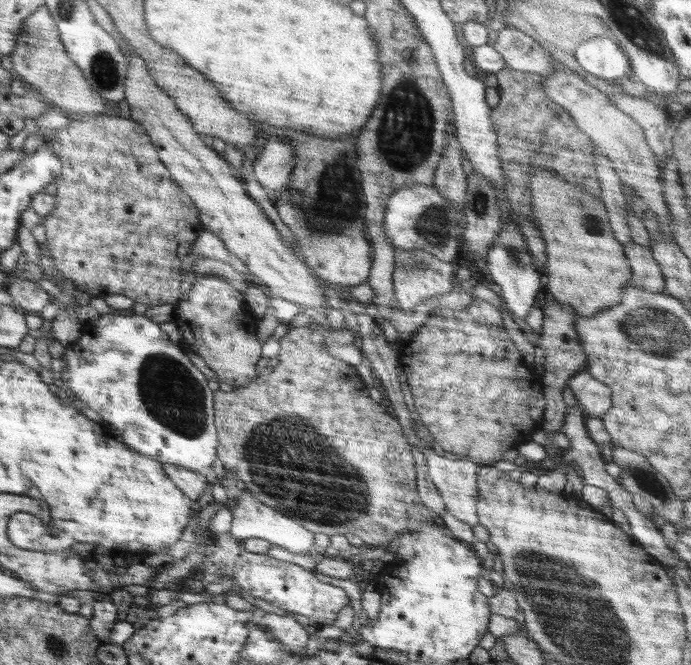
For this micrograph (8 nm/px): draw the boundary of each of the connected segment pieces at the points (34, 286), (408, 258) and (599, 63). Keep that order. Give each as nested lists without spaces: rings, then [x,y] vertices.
[[[22,277],[6,286],[6,290],[12,296],[12,306],[26,313],[38,314],[53,300],[37,283]]]
[[[395,249],[395,267],[393,270],[392,280],[394,285],[397,305],[404,314],[410,316],[423,300],[436,295],[450,292],[454,286],[458,286],[455,280],[456,267],[452,262],[442,262],[440,259],[432,256],[425,250],[400,250]]]
[[[606,36],[580,44],[574,52],[574,58],[582,66],[582,70],[604,80],[624,76],[631,63],[621,46]]]

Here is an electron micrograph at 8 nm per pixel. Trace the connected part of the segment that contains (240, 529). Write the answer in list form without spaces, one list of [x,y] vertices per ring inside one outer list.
[[[250,491],[241,492],[237,498],[237,505],[231,511],[233,512],[233,521],[229,533],[241,542],[247,538],[263,538],[276,547],[283,547],[290,552],[302,555],[310,553],[310,549],[315,543],[314,533],[304,528],[299,520],[266,506],[254,498]]]

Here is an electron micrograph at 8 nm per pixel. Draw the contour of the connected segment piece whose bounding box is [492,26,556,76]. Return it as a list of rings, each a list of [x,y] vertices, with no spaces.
[[[516,27],[500,29],[492,48],[496,49],[508,68],[542,76],[555,71],[556,61],[550,54],[538,41]]]

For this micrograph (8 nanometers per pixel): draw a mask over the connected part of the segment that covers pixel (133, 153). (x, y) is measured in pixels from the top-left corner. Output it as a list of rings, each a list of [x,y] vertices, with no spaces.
[[[83,114],[79,117],[72,117],[68,127],[63,127],[55,131],[54,139],[46,141],[46,146],[53,150],[55,155],[59,156],[61,162],[61,173],[55,176],[57,202],[56,208],[45,216],[44,226],[46,230],[46,244],[51,250],[56,268],[67,279],[72,279],[80,290],[88,293],[91,297],[105,297],[108,294],[124,294],[135,303],[147,304],[150,307],[162,306],[162,304],[175,304],[179,302],[180,283],[186,280],[182,274],[180,275],[180,266],[182,260],[188,256],[192,245],[204,230],[199,219],[199,210],[192,202],[192,199],[180,188],[180,185],[171,177],[170,172],[162,161],[159,159],[157,150],[152,144],[150,137],[146,134],[146,130],[142,125],[126,118],[118,118],[106,115],[89,115]]]

